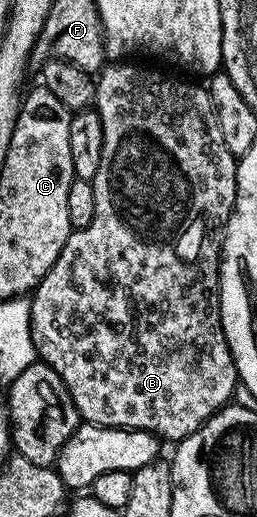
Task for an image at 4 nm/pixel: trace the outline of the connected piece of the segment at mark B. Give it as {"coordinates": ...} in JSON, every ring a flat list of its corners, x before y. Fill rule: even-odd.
{"coordinates":[[118,61,113,65,103,66,97,76,94,103,104,129,104,153,100,157,100,169,96,169,96,177,92,181,96,193,96,217,92,217,92,225,71,230,60,257,56,257,56,265,52,265,52,269,48,269,46,276,34,288,30,299,30,332,32,333,37,358,41,362,47,363,52,369,56,369,60,381,64,381,64,385,76,405,79,416,85,422,95,423,97,427,128,427,131,431,151,431,153,435,158,436,159,440,174,439,173,441,181,441,187,439,192,433,199,431,220,408,227,406,234,398,234,388,240,383,234,358,228,349,228,341,224,337,222,318,220,317,220,301,218,300,218,265,222,262,222,237,226,230,226,222,229,221,230,214,234,211,234,202,236,201,238,159,232,153,228,153,228,145,224,145,224,137,220,137,218,118,214,116,214,106,210,100,210,92,205,86,197,87,196,84,189,83,186,79,173,79,172,76,165,75,162,71,153,71,150,67,137,67,134,63,137,62]]}

